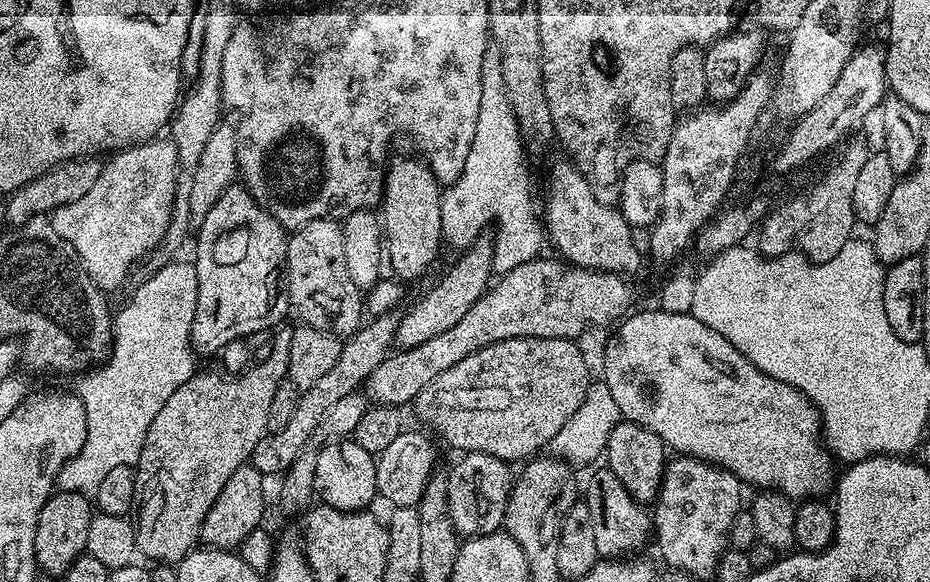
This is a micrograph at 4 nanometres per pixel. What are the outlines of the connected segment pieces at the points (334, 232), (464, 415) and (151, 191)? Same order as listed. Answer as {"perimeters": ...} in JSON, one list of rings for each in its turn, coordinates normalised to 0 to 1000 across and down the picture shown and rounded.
{"perimeters":[[[[334,378],[310,405],[308,500],[313,534],[318,536],[323,557],[346,567],[356,577],[377,579],[388,562],[387,541],[392,541],[394,522],[385,491],[372,466],[372,442],[368,416],[367,380]]],[[[577,577],[531,588],[471,643],[447,679],[445,703],[484,768],[496,770],[496,778],[517,777],[547,794],[567,792],[584,771],[584,763],[592,765],[596,746],[628,696],[634,655],[624,595],[618,584]]],[[[172,239],[156,241],[154,247],[143,247],[141,254],[126,259],[119,270],[122,275],[109,287],[105,313],[97,320],[95,332],[55,366],[58,395],[62,395],[62,402],[67,402],[71,416],[75,416],[75,423],[80,423],[92,471],[97,471],[99,483],[113,505],[120,505],[124,495],[131,493],[133,479],[141,471],[142,459],[158,433],[163,433],[171,419],[177,418],[187,383],[185,356],[189,351],[189,294],[195,294],[196,284],[184,239]]]]}

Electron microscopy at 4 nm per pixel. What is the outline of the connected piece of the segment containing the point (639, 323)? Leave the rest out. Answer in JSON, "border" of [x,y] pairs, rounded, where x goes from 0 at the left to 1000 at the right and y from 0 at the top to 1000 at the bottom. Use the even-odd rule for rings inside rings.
{"border":[[[681,534],[666,552],[662,579],[649,605],[652,679],[676,729],[688,729],[708,746],[724,778],[748,784],[789,813],[801,833],[841,845],[853,863],[882,856],[897,832],[896,785],[884,754],[882,704],[867,675],[824,643],[806,622],[772,567],[766,567],[742,540]]]}

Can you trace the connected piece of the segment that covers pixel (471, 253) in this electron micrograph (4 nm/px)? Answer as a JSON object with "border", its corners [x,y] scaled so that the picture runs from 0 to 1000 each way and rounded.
{"border":[[[518,409],[498,435],[499,440],[439,538],[433,538],[428,553],[426,569],[426,591],[431,600],[454,595],[454,588],[462,588],[462,581],[468,581],[478,567],[484,567],[488,553],[494,553],[501,541],[501,533],[518,512],[518,505],[525,500],[531,481],[529,462],[530,418],[523,409]]]}

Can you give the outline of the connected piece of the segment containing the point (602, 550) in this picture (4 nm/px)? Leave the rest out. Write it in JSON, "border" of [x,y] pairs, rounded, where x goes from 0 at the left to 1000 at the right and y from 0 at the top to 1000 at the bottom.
{"border":[[[652,801],[645,806],[632,825],[632,852],[630,863],[634,869],[634,890],[639,895],[639,924],[643,930],[643,952],[646,959],[671,959],[683,945],[687,935],[692,935],[703,914],[703,893],[695,881],[694,868],[686,864],[669,835],[665,814],[660,814]]]}

